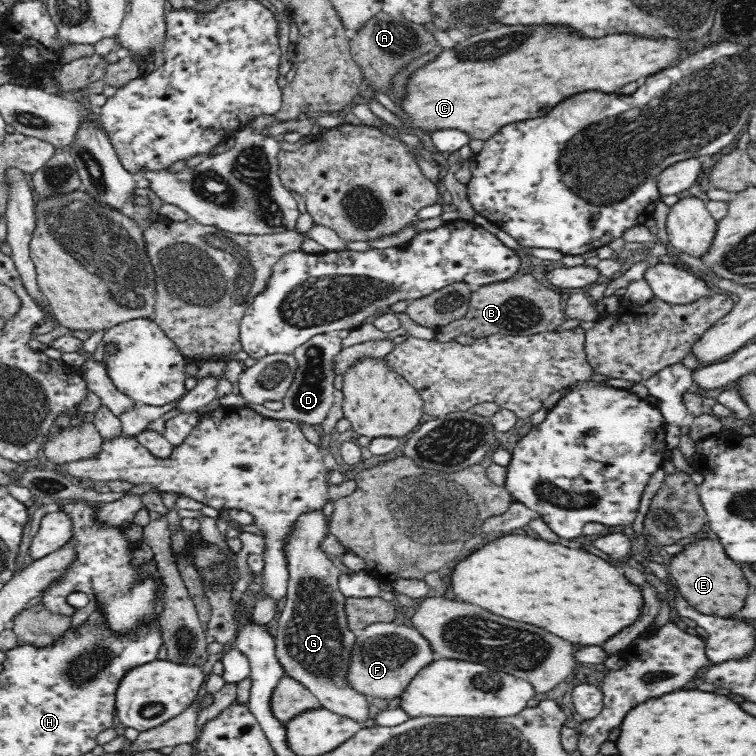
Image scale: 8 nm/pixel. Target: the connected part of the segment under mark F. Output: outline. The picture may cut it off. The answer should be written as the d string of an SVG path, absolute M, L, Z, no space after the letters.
M393 622L370 624L357 632L355 639L345 681L358 694L371 698L398 698L420 668L437 657L419 632Z

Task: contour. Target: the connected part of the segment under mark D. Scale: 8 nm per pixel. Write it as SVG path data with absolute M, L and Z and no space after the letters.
M320 333L315 334L301 344L292 354L297 360L298 368L295 374L295 380L288 389L287 395L283 398L283 408L281 411L270 411L264 405L251 405L254 411L267 416L271 419L278 420L298 420L304 421L310 425L320 424L326 414L330 412L330 407L334 404L334 386L333 382L336 374L333 373L333 358L338 354L340 349L340 342L342 338L338 337L336 333Z

